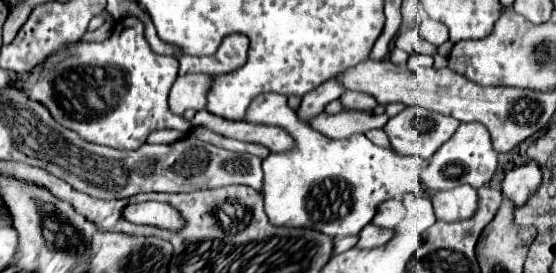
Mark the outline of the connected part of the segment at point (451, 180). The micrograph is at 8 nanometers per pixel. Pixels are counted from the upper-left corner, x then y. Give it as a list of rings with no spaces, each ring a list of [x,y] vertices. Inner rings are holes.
[[[461,123],[459,131],[455,131],[455,135],[447,143],[443,143],[439,151],[435,151],[429,167],[421,171],[421,179],[423,179],[423,185],[431,191],[453,189],[463,183],[477,189],[493,177],[495,169],[497,169],[497,153],[491,147],[487,127],[483,127],[481,123]]]

